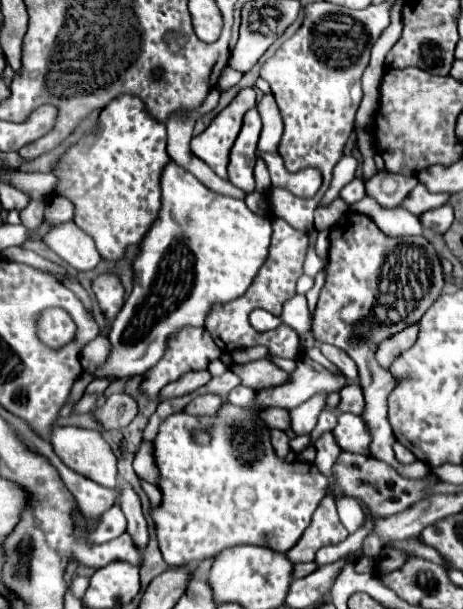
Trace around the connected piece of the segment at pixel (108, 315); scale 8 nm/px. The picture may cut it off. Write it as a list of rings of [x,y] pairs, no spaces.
[[[105,272],[93,280],[91,288],[95,292],[97,306],[103,312],[105,320],[113,322],[113,318],[119,314],[119,310],[125,302],[125,288],[123,288],[119,276],[113,272]]]

